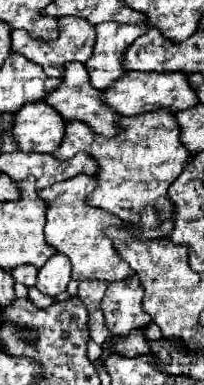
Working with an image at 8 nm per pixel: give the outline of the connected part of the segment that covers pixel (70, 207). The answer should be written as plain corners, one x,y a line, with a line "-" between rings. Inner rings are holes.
76,175
74,179
68,179
64,183
56,183
52,187
46,187
40,191
40,199
46,203
46,227
44,237
50,247
56,249
56,253
64,253
72,261
72,279
100,279
100,281
122,281
134,275
134,271
124,263
116,249
112,247
112,241
104,237
106,227
118,225
118,217
112,213
106,213
96,207
86,205
88,193
96,187
96,179
88,175

